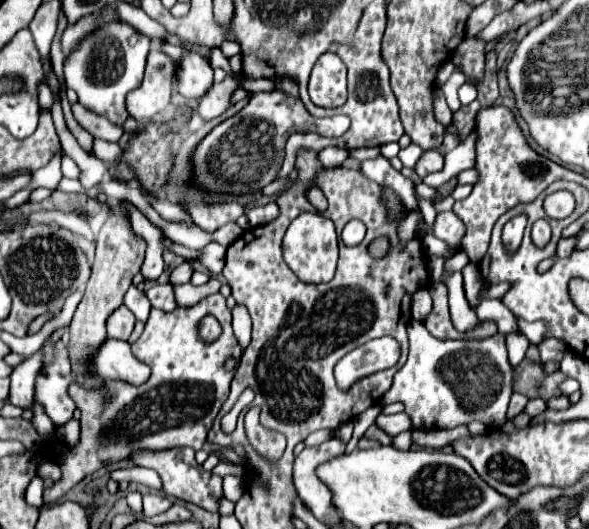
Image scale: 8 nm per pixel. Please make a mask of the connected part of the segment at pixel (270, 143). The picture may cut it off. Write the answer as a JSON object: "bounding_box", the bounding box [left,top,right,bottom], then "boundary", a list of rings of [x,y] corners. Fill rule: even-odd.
{"bounding_box":[193,88,349,194],"boundary":[[[273,88],[269,92],[257,92],[239,114],[221,122],[201,140],[193,154],[195,184],[201,190],[213,194],[261,192],[263,186],[275,180],[283,164],[285,142],[291,132],[317,132],[321,136],[341,136],[345,132],[343,120],[349,118],[343,114],[335,114],[329,118],[313,118],[299,98],[289,96],[279,88]],[[285,122],[299,124],[295,124],[293,128],[285,128]]]}

